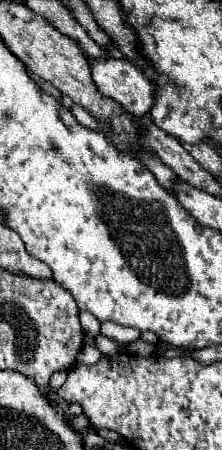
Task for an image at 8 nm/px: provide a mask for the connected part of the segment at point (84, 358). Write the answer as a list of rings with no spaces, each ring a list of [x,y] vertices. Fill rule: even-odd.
[[[85,346],[81,352],[79,352],[79,356],[77,356],[77,360],[75,360],[75,366],[79,364],[93,364],[93,362],[97,362],[101,358],[101,352],[95,348],[95,346]]]

